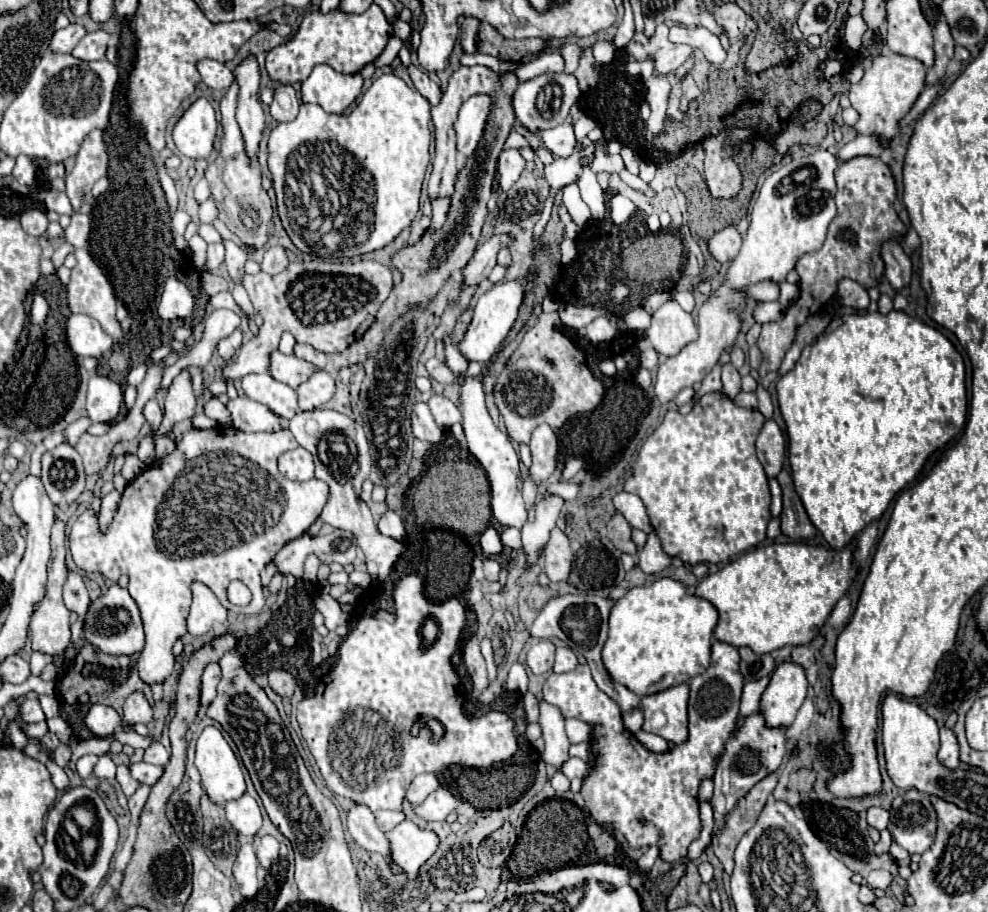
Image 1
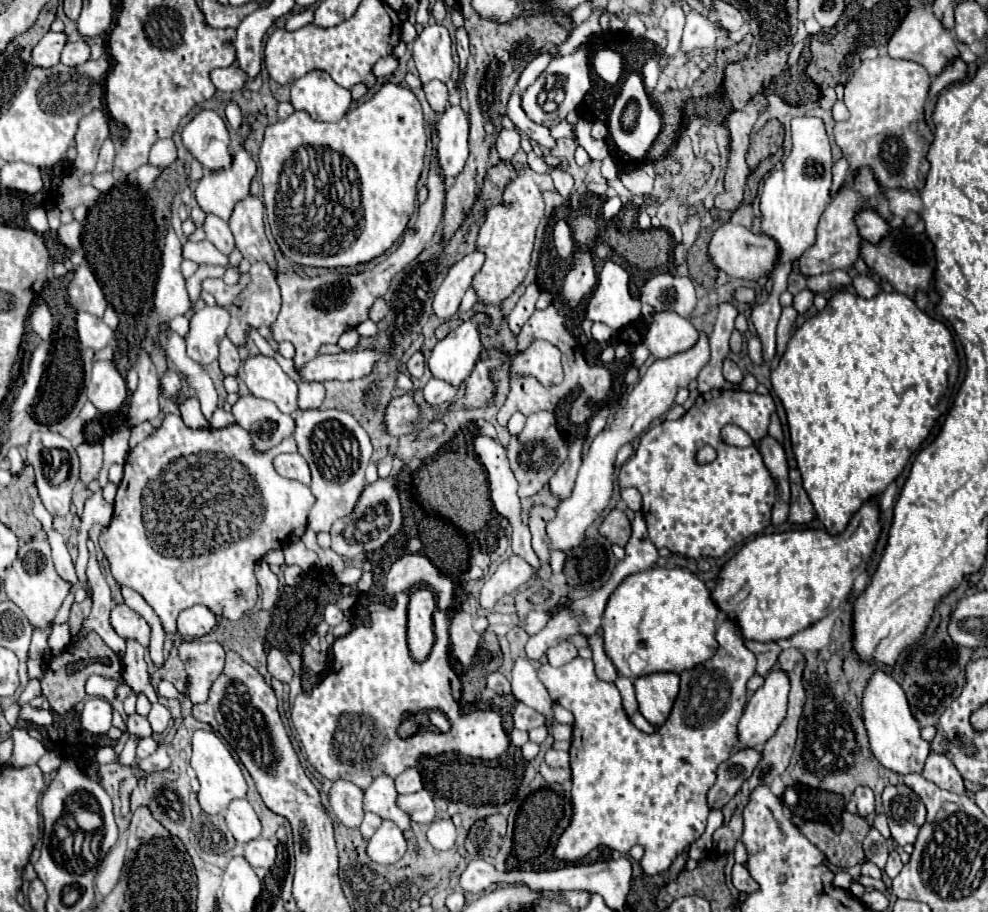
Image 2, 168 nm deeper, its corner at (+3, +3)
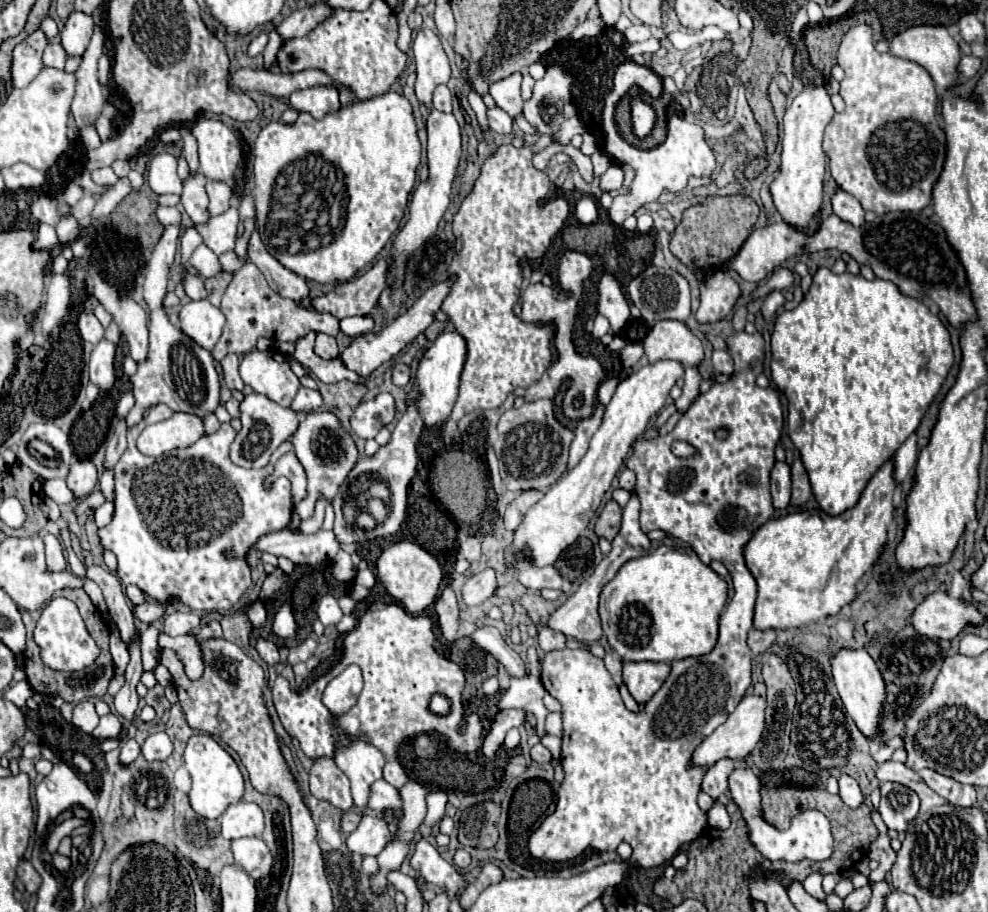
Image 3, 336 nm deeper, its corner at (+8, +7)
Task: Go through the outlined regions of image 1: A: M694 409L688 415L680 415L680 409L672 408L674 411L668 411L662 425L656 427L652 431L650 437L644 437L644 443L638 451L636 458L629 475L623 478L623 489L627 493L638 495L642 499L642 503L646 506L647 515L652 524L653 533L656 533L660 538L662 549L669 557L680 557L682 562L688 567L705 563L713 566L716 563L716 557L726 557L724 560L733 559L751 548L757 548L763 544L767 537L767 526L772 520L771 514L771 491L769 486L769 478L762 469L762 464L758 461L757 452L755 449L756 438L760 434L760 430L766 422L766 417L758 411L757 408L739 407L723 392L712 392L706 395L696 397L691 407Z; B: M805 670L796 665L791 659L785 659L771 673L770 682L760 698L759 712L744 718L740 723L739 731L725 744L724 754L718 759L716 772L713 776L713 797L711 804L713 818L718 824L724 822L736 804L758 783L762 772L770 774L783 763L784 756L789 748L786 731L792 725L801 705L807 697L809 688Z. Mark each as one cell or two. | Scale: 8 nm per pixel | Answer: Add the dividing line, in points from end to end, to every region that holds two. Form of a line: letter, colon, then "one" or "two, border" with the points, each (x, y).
A: one
B: two, border (759, 712), (763, 723), (767, 727), (786, 728)

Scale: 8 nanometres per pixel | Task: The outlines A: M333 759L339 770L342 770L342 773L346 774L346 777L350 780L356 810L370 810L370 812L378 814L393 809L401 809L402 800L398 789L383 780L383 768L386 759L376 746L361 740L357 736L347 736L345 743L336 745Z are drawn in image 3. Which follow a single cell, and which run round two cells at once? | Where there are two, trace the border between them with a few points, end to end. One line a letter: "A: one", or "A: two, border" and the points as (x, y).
A: two, border (382, 779), (375, 780), (368, 788), (368, 809)

